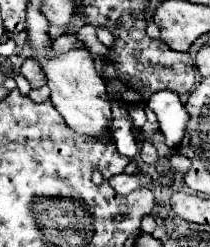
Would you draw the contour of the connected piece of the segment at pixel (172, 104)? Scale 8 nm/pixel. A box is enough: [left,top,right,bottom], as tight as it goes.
[147,90,189,148]

